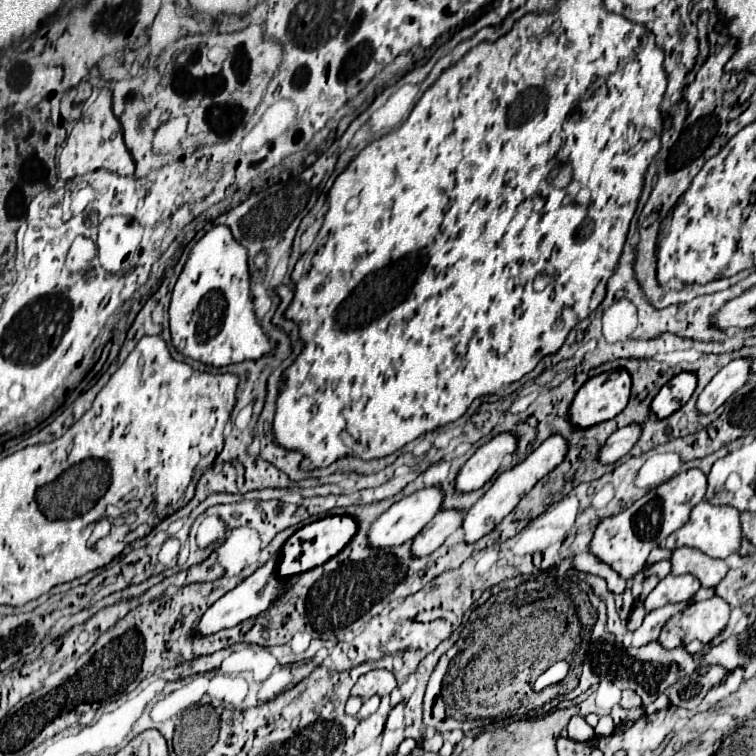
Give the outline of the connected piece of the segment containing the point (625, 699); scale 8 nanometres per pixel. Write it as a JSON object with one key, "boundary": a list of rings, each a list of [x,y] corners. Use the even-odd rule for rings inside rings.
{"boundary":[[[624,690],[622,692],[622,702],[620,702],[620,706],[622,708],[638,708],[638,706],[642,706],[642,700],[640,700],[640,696],[634,692],[634,690]]]}

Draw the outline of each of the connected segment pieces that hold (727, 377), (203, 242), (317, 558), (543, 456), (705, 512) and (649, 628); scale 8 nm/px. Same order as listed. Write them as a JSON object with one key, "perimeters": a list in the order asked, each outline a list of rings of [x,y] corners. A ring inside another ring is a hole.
{"perimeters":[[[[736,358],[730,364],[726,364],[704,388],[700,394],[696,406],[700,412],[714,412],[718,406],[722,406],[736,390],[740,390],[750,376],[752,370],[752,358]]],[[[214,226],[208,230],[190,250],[184,270],[180,272],[172,300],[170,300],[170,332],[174,348],[194,360],[214,360],[214,366],[228,366],[244,360],[256,360],[272,350],[270,340],[260,328],[250,296],[250,272],[248,272],[248,254],[246,250],[232,238],[226,226]]],[[[328,516],[324,520],[318,520],[300,528],[288,538],[288,542],[282,548],[284,562],[280,562],[280,574],[288,578],[288,574],[302,574],[304,570],[310,570],[314,566],[328,562],[350,544],[356,532],[358,532],[358,522],[352,516]]],[[[554,434],[548,440],[544,440],[542,446],[536,448],[524,462],[520,462],[514,468],[502,472],[496,478],[494,486],[470,510],[466,510],[466,518],[464,518],[464,540],[466,542],[476,542],[484,534],[488,534],[506,514],[510,514],[516,508],[516,504],[532,490],[532,486],[536,486],[538,480],[542,480],[546,474],[550,474],[556,466],[560,466],[566,460],[568,450],[570,450],[568,440],[564,436],[560,436],[560,434]]],[[[702,500],[700,504],[696,504],[692,508],[688,522],[668,536],[666,548],[676,550],[676,546],[692,546],[692,548],[698,548],[712,558],[726,558],[738,550],[740,540],[742,540],[740,512],[732,506],[712,506],[710,502]]],[[[692,598],[684,602],[668,604],[668,606],[660,608],[660,610],[648,612],[646,618],[644,618],[644,622],[642,622],[642,626],[632,632],[632,644],[634,644],[634,646],[642,646],[642,644],[648,644],[648,642],[656,640],[656,638],[660,636],[662,626],[666,624],[666,620],[668,620],[672,614],[678,614],[680,610],[684,610],[691,604],[693,604]]]]}

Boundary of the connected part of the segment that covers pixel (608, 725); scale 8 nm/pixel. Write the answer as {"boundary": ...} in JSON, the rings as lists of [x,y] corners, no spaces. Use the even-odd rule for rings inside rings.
{"boundary":[[[602,716],[600,722],[598,722],[598,726],[594,728],[596,736],[608,736],[608,734],[612,734],[614,730],[616,730],[616,726],[614,726],[614,720],[612,720],[610,716]]]}

